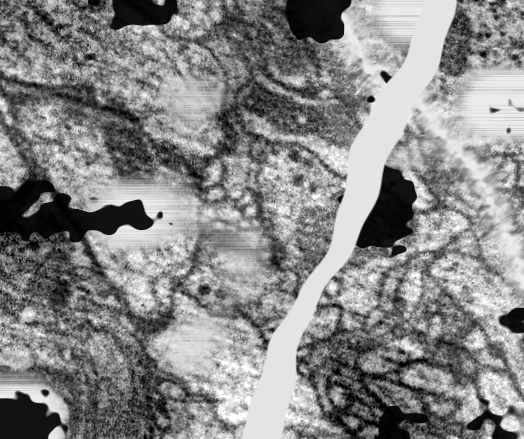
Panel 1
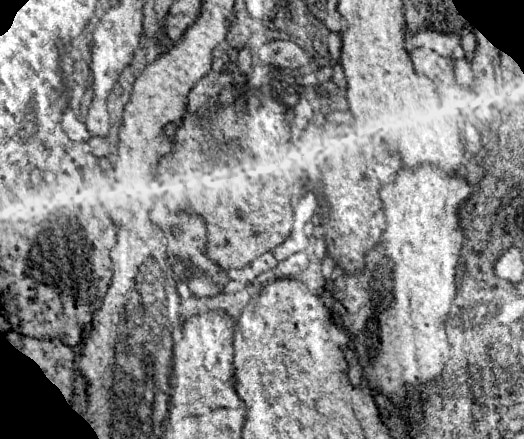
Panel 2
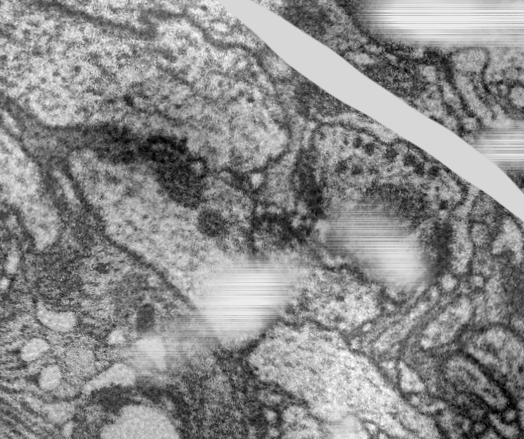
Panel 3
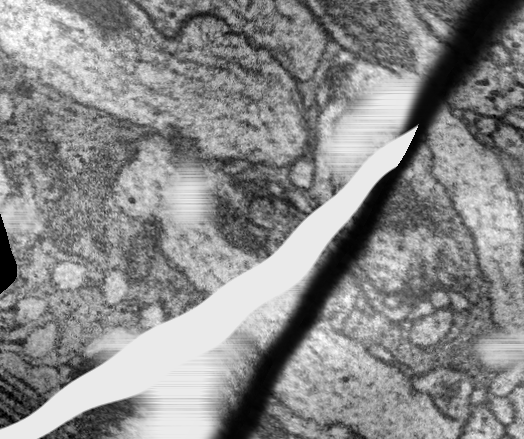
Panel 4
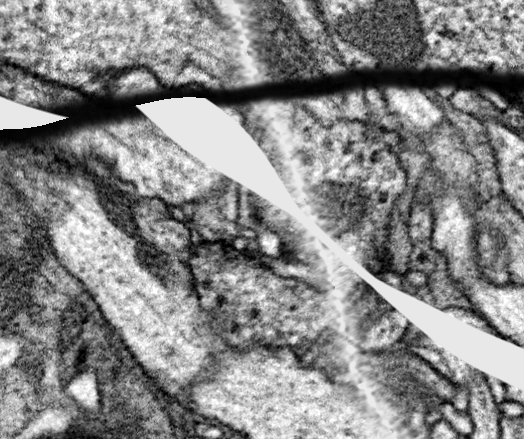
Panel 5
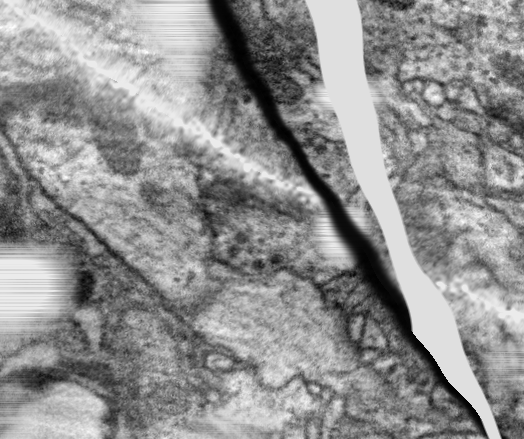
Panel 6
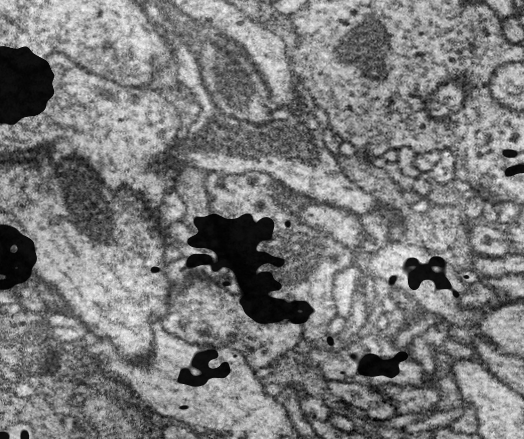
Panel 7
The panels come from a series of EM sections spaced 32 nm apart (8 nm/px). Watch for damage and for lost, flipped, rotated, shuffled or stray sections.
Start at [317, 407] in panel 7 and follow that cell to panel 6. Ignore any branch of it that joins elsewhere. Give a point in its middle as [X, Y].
[356, 324]

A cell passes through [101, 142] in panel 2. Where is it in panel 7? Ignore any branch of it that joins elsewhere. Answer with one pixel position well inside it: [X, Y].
[406, 158]

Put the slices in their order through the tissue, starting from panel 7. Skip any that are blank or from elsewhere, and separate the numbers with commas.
7, 1, 6, 3, 5, 2, 4

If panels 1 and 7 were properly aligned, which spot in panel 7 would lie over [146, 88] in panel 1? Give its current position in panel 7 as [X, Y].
[103, 142]

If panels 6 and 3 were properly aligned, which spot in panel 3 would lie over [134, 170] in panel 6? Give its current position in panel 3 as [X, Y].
[196, 201]

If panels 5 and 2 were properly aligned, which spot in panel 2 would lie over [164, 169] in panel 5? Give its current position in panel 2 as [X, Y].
[302, 331]

